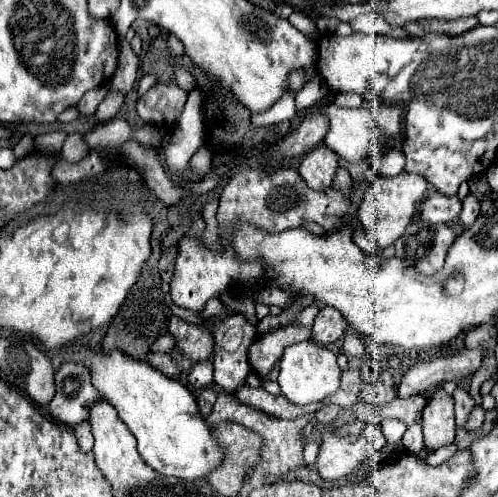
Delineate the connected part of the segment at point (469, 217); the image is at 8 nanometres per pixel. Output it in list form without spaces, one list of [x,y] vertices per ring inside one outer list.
[[[469,193],[469,195],[465,197],[465,201],[463,201],[463,211],[461,211],[461,215],[459,215],[461,227],[463,227],[463,229],[469,229],[469,227],[475,223],[477,215],[479,215],[479,201]]]

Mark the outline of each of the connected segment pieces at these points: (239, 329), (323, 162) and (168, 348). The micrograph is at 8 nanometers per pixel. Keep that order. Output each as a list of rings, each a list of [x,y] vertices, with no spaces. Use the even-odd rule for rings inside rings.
[[[167,294],[167,305],[169,305],[172,314],[180,316],[187,322],[193,323],[198,326],[203,326],[207,329],[211,329],[211,334],[215,342],[215,375],[213,375],[213,381],[227,393],[235,393],[239,387],[245,385],[245,379],[251,371],[249,367],[249,361],[247,361],[247,349],[249,345],[255,341],[255,325],[249,323],[241,313],[233,313],[233,315],[227,315],[223,319],[217,319],[212,324],[203,321],[198,312],[185,310],[177,307],[173,304],[169,294]]]
[[[315,147],[309,151],[299,165],[299,173],[305,183],[315,191],[325,191],[333,185],[333,177],[339,169],[337,155],[329,147]]]
[[[161,335],[153,345],[151,345],[151,351],[157,351],[157,353],[171,353],[175,347],[175,341],[171,339],[171,335]]]

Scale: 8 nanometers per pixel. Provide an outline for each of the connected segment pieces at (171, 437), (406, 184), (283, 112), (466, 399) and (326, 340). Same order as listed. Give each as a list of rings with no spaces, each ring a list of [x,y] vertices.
[[[79,347],[75,355],[91,369],[93,385],[117,409],[119,419],[137,439],[139,455],[157,473],[185,481],[205,479],[223,463],[225,449],[211,433],[211,427],[199,413],[195,397],[183,383],[165,377],[147,361],[135,361],[117,351],[101,355],[101,351]]]
[[[405,171],[397,177],[377,177],[369,185],[363,203],[359,207],[359,221],[363,223],[369,237],[375,241],[379,249],[387,249],[405,233],[417,205],[425,199],[425,191],[427,191],[427,181],[415,173],[405,173]]]
[[[287,89],[287,99],[279,99],[277,105],[273,105],[269,111],[259,113],[259,115],[251,115],[251,123],[253,125],[275,125],[281,121],[289,121],[295,115],[295,93],[291,89]]]
[[[457,387],[453,391],[453,399],[455,399],[455,417],[457,417],[457,425],[459,427],[465,427],[473,407],[475,407],[475,399],[469,395],[467,389],[463,387]]]
[[[325,305],[319,309],[319,313],[313,321],[311,339],[315,343],[321,343],[321,345],[335,343],[345,333],[345,327],[347,327],[347,321],[343,319],[343,315],[335,307]]]

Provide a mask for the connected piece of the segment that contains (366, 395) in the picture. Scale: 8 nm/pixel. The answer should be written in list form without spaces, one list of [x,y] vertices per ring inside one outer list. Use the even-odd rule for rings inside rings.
[[[375,379],[373,383],[365,385],[361,395],[359,395],[359,401],[371,403],[371,405],[377,405],[377,407],[381,407],[381,405],[393,401],[393,399],[397,399],[397,389],[395,387],[385,387],[381,383],[381,379]]]

